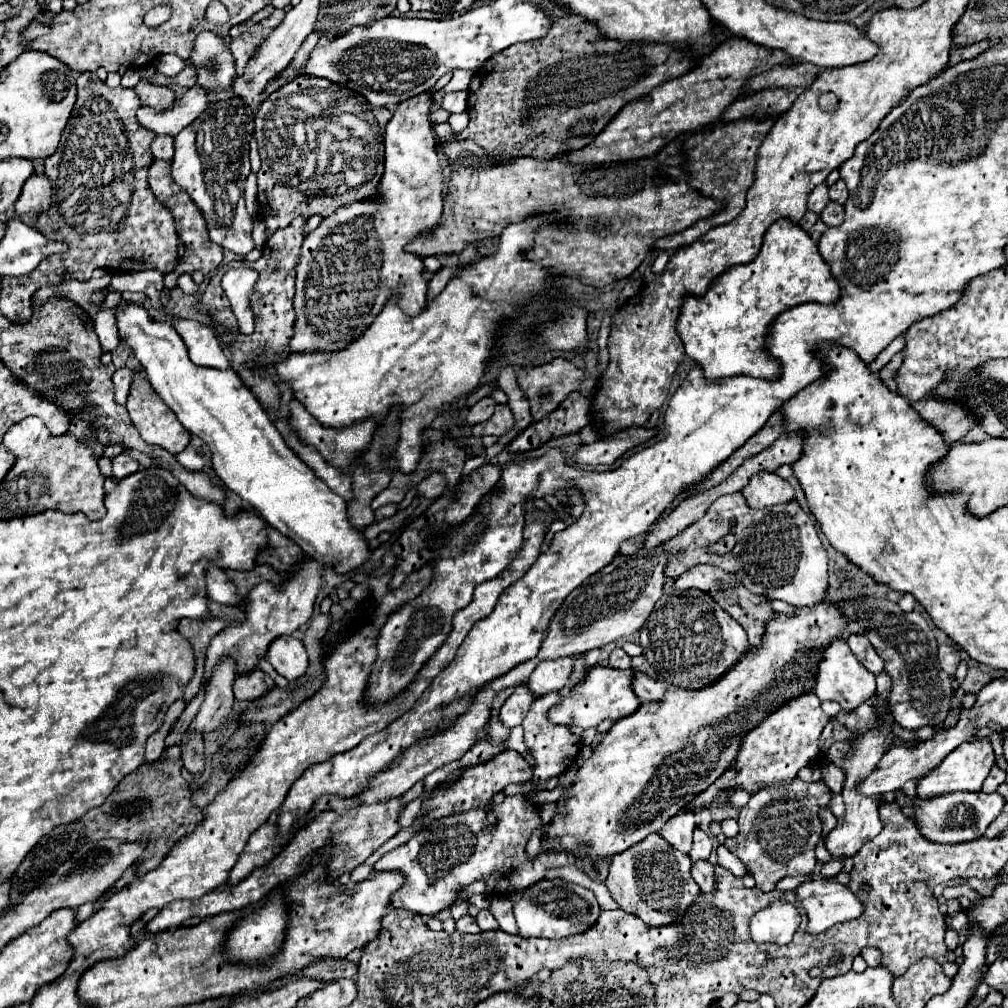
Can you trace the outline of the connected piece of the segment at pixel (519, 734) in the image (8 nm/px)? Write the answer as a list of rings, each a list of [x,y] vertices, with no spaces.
[[[521,725],[516,726],[511,730],[511,733],[506,741],[506,748],[519,752],[531,767],[536,764],[535,759],[527,752],[524,743],[524,731]]]

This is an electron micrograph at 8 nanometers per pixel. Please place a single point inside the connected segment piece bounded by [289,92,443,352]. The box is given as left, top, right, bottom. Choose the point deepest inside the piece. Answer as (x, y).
(360, 247)

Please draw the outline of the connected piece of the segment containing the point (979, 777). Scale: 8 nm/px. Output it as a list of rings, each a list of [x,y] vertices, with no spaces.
[[[977,738],[977,740],[965,742],[965,744],[957,746],[931,774],[927,774],[919,780],[917,794],[919,794],[919,798],[925,800],[925,798],[933,798],[933,796],[949,794],[949,792],[979,792],[983,786],[983,780],[987,778],[987,774],[991,772],[993,766],[995,766],[995,752],[989,744],[989,738]]]

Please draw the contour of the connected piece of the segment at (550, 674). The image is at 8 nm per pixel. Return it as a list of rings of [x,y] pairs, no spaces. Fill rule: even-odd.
[[[557,658],[557,660],[545,660],[541,662],[533,674],[527,680],[527,688],[533,694],[533,698],[539,698],[547,692],[565,688],[569,674],[573,670],[573,658]]]

